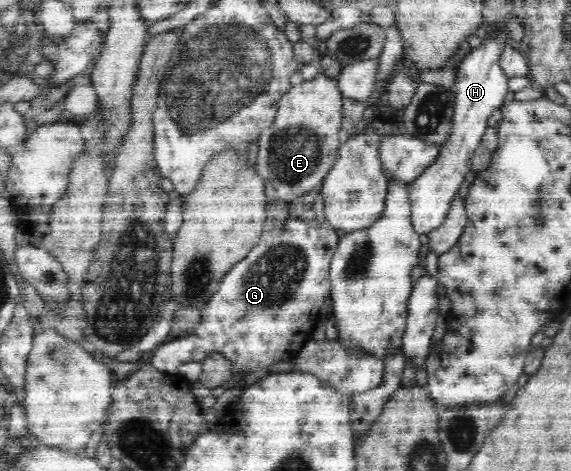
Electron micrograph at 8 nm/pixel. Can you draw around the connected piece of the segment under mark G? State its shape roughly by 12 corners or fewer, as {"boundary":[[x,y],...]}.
{"boundary":[[266,231],[150,363],[293,360],[331,295],[340,233]]}

